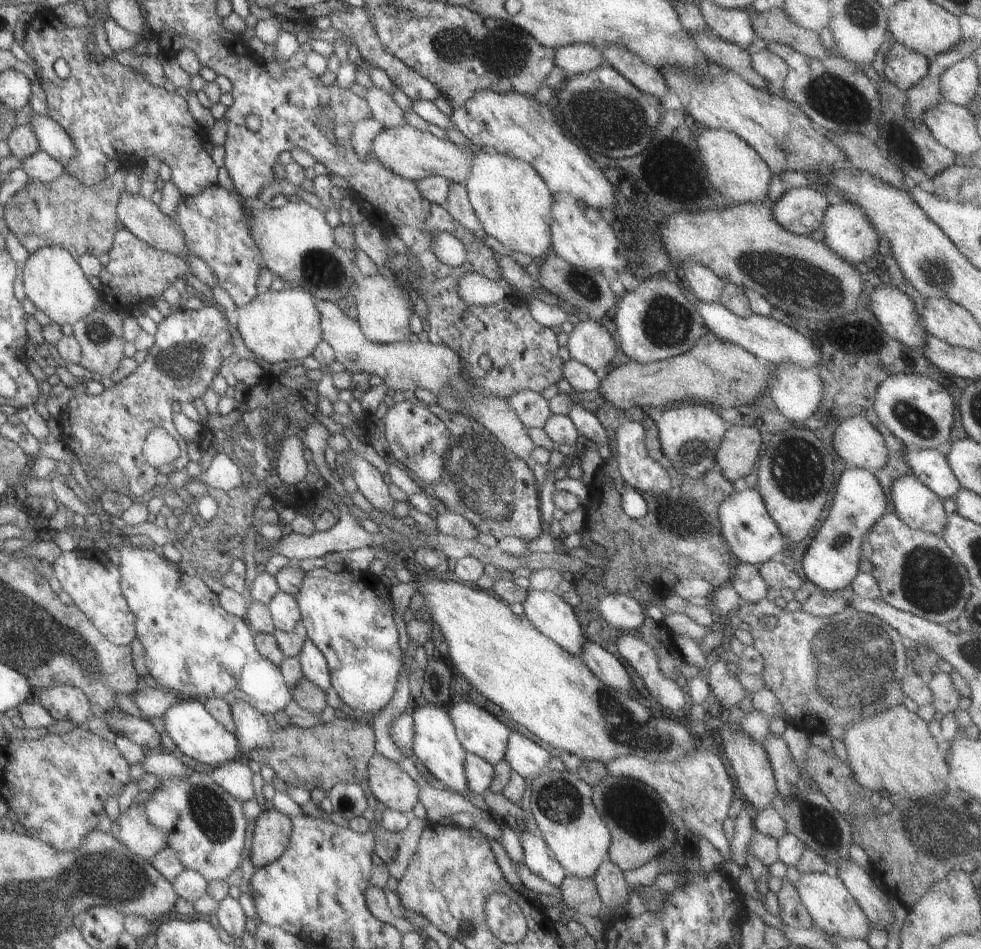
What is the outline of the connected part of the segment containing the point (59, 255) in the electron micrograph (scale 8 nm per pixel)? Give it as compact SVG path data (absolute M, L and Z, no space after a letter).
M60 246L42 247L30 254L20 268L20 274L26 298L42 314L48 316L52 323L73 325L90 314L98 304L100 292L90 286L88 277L82 272L77 259Z

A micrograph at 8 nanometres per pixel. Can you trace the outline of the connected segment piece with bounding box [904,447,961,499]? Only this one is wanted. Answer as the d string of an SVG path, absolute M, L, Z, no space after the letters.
M906 447L904 459L918 480L941 499L954 497L958 488L961 488L948 466L943 449L922 450L922 448Z

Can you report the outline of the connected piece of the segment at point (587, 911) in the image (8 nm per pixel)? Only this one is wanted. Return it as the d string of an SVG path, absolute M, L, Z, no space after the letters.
M566 875L559 891L565 904L584 916L601 916L603 906L592 877Z

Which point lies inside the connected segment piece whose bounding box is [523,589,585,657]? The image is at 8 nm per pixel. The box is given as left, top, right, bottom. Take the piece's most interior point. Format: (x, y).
(547, 612)

